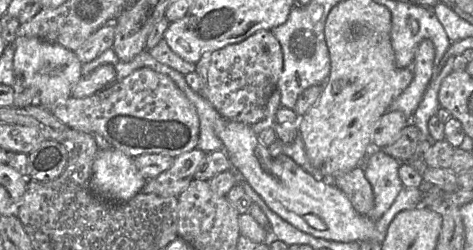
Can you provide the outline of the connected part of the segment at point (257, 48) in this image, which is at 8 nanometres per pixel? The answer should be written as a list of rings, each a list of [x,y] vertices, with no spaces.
[[[260,30],[243,41],[205,53],[196,63],[201,93],[228,120],[254,125],[265,117],[266,106],[283,69],[280,43],[270,30]]]

